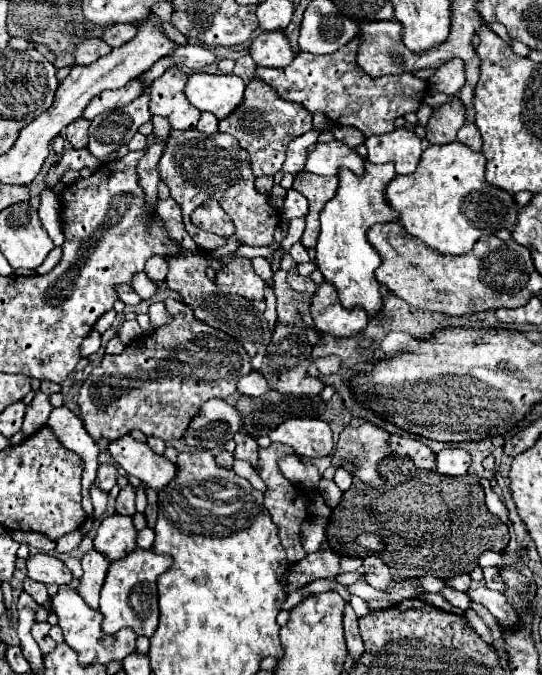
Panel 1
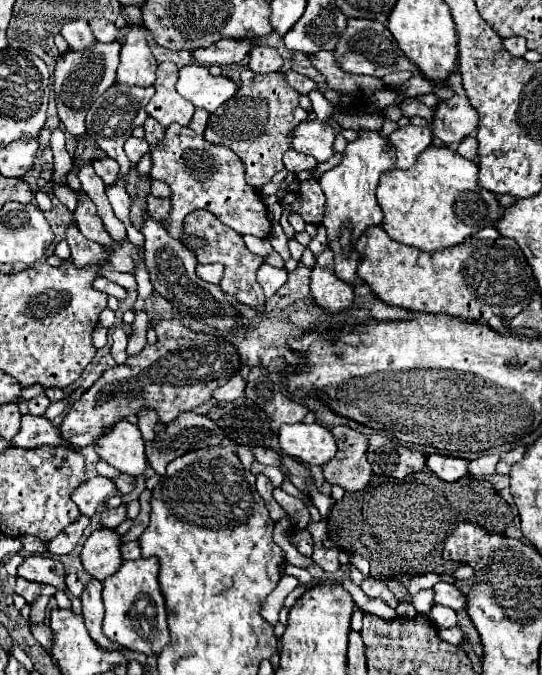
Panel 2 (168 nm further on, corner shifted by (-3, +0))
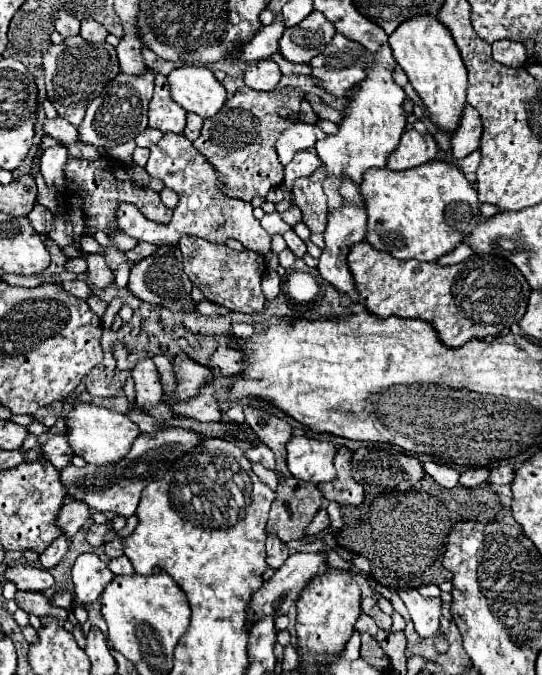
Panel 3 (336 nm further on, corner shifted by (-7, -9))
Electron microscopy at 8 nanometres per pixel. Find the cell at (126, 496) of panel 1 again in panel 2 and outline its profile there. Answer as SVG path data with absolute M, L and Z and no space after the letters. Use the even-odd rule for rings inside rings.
M119 506L119 508L105 510L105 512L101 514L101 524L103 524L103 528L115 528L115 526L119 526L125 518L127 518L127 508L125 508L125 506Z

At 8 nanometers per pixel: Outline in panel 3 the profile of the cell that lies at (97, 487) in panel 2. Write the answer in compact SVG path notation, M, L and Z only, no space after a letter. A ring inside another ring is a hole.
M67 501L61 511L59 511L59 527L65 531L65 535L73 537L77 531L81 531L83 525L87 525L91 521L91 509L87 509L87 505L83 505L81 501Z

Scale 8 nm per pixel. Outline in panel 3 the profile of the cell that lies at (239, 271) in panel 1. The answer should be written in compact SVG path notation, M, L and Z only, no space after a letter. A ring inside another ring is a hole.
M183 237L179 241L183 253L183 269L189 279L205 293L205 299L229 309L247 315L261 313L265 309L265 295L261 291L261 277L265 273L263 255L255 251L233 251L227 245L217 245L203 241L199 237Z

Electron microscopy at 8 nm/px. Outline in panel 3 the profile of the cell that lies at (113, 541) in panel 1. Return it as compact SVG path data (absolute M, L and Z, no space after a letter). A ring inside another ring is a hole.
M83 553L77 557L71 577L75 583L73 605L91 605L95 603L103 589L115 579L107 563L97 553Z

